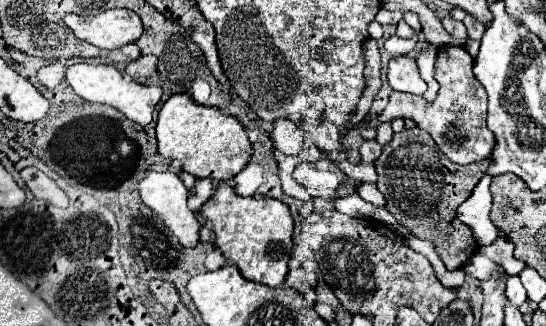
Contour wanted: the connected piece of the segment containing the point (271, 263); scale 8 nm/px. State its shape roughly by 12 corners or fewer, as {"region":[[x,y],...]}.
{"region":[[227,182],[201,206],[215,246],[247,280],[283,284],[285,202]]}

